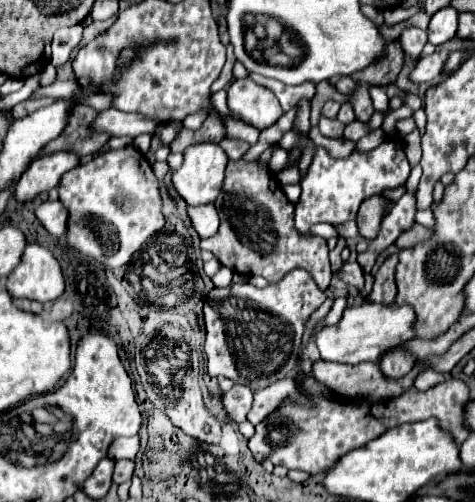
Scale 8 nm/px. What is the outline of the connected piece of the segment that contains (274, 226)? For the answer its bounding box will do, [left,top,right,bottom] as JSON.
[200,162,332,290]

